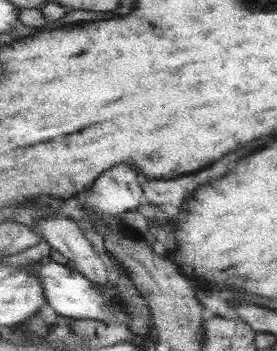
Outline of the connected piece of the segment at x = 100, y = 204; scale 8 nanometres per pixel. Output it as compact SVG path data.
M117 164L117 168L109 168L109 172L101 172L95 182L87 189L85 199L81 203L90 212L101 214L121 214L135 211L143 203L141 177L135 168L127 164Z

